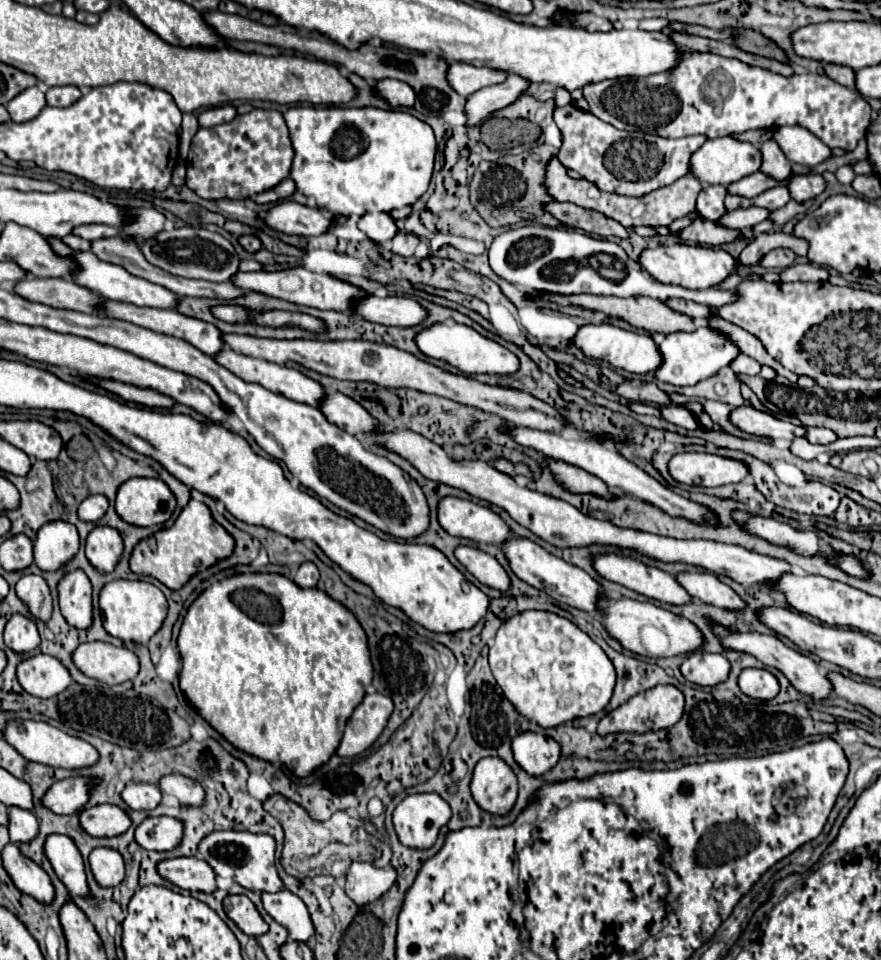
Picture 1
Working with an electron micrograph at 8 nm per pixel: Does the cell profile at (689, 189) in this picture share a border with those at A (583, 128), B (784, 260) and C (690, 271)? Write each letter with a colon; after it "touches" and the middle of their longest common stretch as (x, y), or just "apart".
A: touches (628, 195)
B: apart
C: apart

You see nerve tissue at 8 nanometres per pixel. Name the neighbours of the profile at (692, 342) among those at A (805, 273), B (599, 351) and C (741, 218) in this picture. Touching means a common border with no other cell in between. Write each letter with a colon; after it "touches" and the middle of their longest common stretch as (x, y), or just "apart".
A: apart
B: touches (662, 359)
C: apart

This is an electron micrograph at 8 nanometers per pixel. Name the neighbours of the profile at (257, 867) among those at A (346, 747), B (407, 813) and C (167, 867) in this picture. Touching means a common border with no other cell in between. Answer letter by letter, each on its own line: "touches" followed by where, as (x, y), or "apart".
A: apart
B: apart
C: touches (206, 862)

